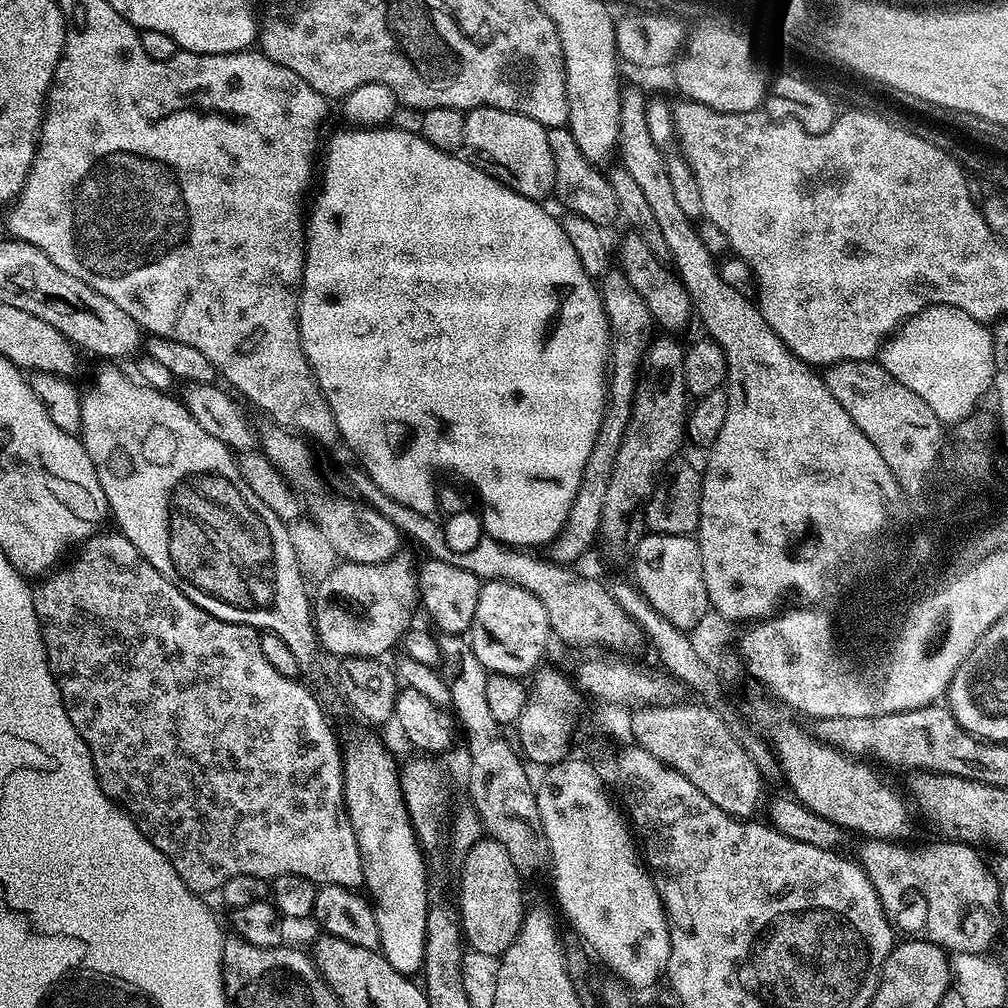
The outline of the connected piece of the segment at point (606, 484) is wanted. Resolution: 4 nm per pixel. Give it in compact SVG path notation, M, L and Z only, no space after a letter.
M621 279L619 283L620 288L605 287L602 292L604 312L608 315L612 335L604 417L596 435L594 450L590 450L590 458L586 458L586 470L582 474L578 494L574 494L570 514L566 518L564 528L550 545L551 559L561 566L575 565L575 560L591 546L592 539L595 541L600 535L602 506L606 506L606 490L610 490L610 478L614 471L616 455L624 441L628 423L632 421L632 403L642 371L642 361L648 355L648 347L654 339L654 321L647 302L642 298L642 294L638 294L638 290L634 290L634 286L630 286L628 280Z

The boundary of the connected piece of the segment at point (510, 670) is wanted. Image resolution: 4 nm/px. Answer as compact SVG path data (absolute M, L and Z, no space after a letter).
M489 580L481 583L478 594L478 610L470 629L470 643L478 662L489 673L510 674L521 678L535 673L541 667L548 640L553 639L550 618L546 618L546 606L530 590L505 580Z

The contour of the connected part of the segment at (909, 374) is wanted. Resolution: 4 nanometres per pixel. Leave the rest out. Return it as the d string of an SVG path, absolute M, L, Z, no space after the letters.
M930 304L915 316L904 320L894 334L885 339L878 353L878 363L894 378L898 378L902 386L910 386L910 390L914 390L914 394L918 394L918 398L922 398L922 402L934 410L940 421L953 426L969 417L980 395L989 391L994 374L992 334L981 321L970 318L970 314L962 310L945 304Z

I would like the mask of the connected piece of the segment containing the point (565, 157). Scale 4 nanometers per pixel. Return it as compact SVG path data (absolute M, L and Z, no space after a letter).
M567 127L548 129L548 141L550 142L550 154L554 154L554 174L556 186L555 199L560 199L565 204L567 211L574 215L581 215L590 222L599 226L607 226L618 220L620 207L618 198L614 198L614 190L610 186L607 175L599 172L597 165L578 150L578 142L574 142L574 134Z

